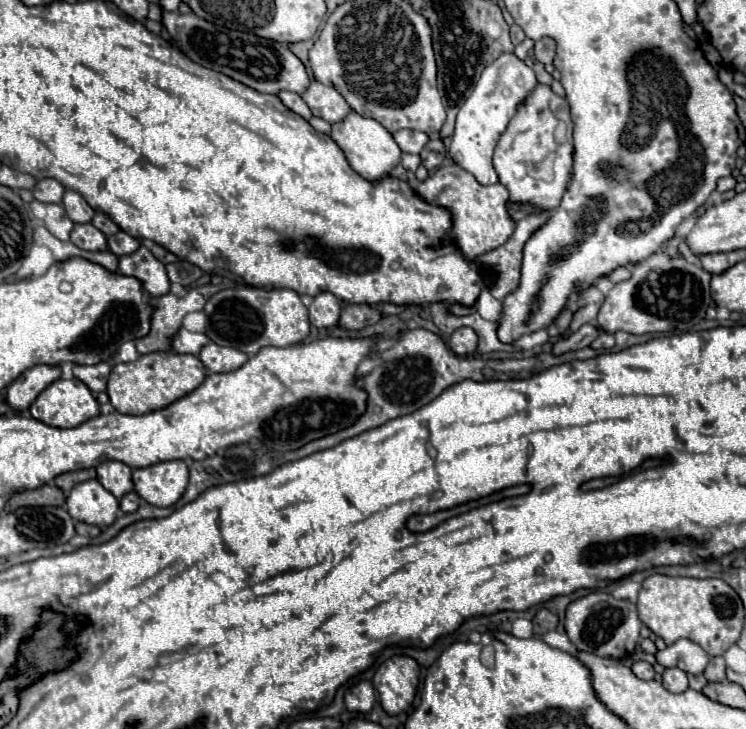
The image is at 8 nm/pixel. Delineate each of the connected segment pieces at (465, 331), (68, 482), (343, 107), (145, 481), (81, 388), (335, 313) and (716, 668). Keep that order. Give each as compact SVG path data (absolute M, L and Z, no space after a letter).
M461 327L449 335L449 349L457 355L471 355L477 349L477 335L469 327Z
M79 469L79 471L71 471L71 473L63 473L63 475L57 475L57 479L53 479L53 483L57 487L61 487L65 491L65 495L77 485L77 483L83 483L87 479L95 479L95 469Z
M311 81L309 87L301 93L301 97L305 99L305 103L309 105L313 115L317 115L329 123L341 121L351 111L351 107L333 87L327 87L319 81Z
M163 461L145 469L133 469L133 485L137 495L155 507L173 505L187 487L185 461Z
M57 379L31 403L29 413L51 427L77 427L99 415L99 403L79 379Z
M321 293L313 299L313 303L309 305L309 319L311 325L315 327L335 327L341 315L341 305L339 299L331 293Z
M711 657L703 675L707 677L707 681L725 681L725 659L723 657Z

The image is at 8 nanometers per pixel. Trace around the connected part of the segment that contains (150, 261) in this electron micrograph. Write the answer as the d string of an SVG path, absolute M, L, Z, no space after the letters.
M143 245L137 251L133 251L133 255L123 255L119 259L119 273L141 279L143 289L153 297L169 293L171 283L167 279L165 265L157 261L153 253Z

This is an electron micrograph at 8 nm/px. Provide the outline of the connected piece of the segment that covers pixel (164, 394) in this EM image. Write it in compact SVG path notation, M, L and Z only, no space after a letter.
M175 351L147 353L141 355L137 361L117 363L113 367L107 381L107 395L115 411L129 415L143 415L171 405L179 397L193 391L205 377L207 377L207 369L197 355L181 355Z

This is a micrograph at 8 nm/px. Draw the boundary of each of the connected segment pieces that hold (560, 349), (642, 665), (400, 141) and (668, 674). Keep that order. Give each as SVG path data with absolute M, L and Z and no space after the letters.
M583 325L579 331L571 333L569 337L565 337L565 339L553 343L551 353L553 353L553 355L563 355L563 353L569 353L569 351L577 351L577 349L589 347L599 333L601 333L601 331L599 331L597 327L593 327L593 325Z
M635 661L631 665L631 671L639 677L639 679L653 679L655 677L655 671L653 667L647 663L647 661Z
M413 129L397 131L393 137L395 137L397 145L401 147L401 151L405 151L405 153L419 153L425 147L425 143L429 141L429 135L427 133L413 131Z
M669 667L663 671L663 687L671 693L683 693L689 683L687 683L687 673L677 669L677 667Z

